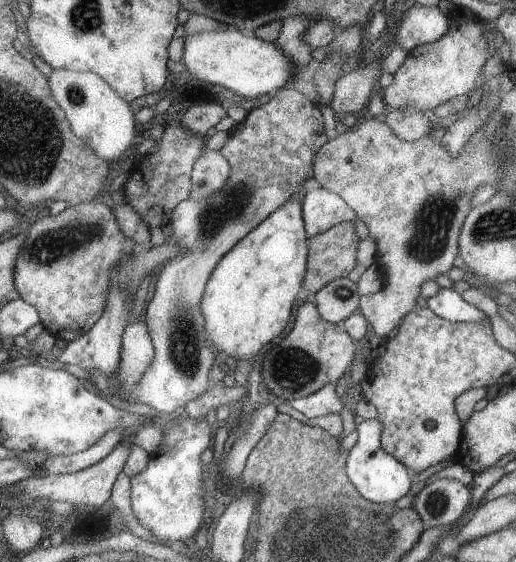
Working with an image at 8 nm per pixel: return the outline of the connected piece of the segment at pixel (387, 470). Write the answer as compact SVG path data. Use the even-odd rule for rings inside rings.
M377 418L363 419L356 426L357 442L347 453L348 480L352 482L357 493L365 500L373 503L395 503L397 498L407 494L409 489L409 476L405 466L395 457L389 456L380 446L381 431L384 425Z

